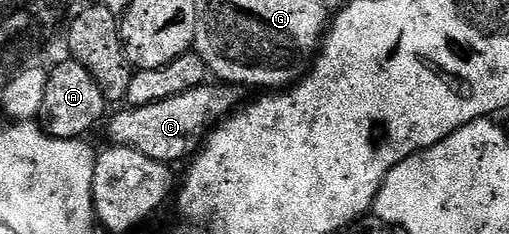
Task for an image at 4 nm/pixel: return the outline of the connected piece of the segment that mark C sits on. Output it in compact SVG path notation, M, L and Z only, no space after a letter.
M234 84L231 85L198 85L176 97L148 105L123 107L111 121L111 137L115 140L112 142L119 147L139 149L158 161L176 163L186 153L194 154L204 144L213 127L236 112L240 104L240 90Z

